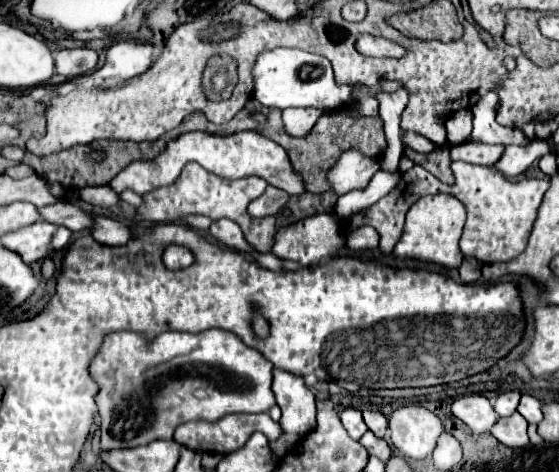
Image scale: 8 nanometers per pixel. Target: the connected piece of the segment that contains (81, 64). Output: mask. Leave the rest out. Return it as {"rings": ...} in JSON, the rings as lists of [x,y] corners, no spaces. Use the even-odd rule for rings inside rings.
{"rings":[[[81,47],[81,49],[61,49],[55,55],[57,73],[67,77],[67,79],[75,79],[75,77],[91,73],[95,69],[97,61],[99,61],[97,51],[95,49],[87,49],[87,47]]]}

